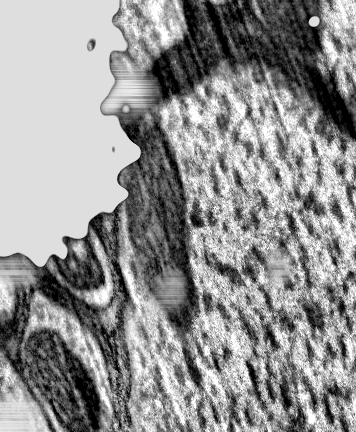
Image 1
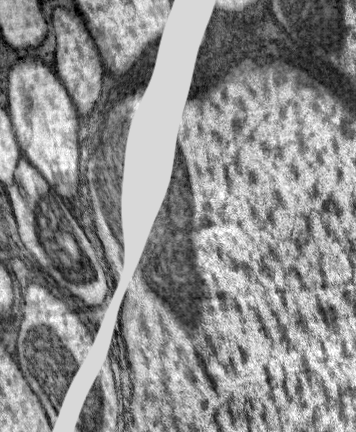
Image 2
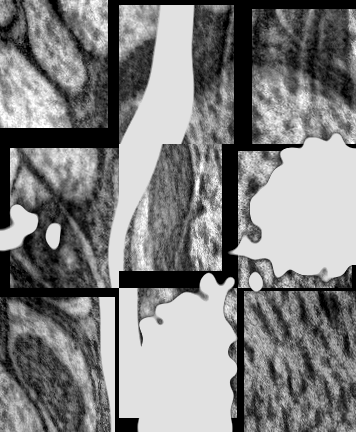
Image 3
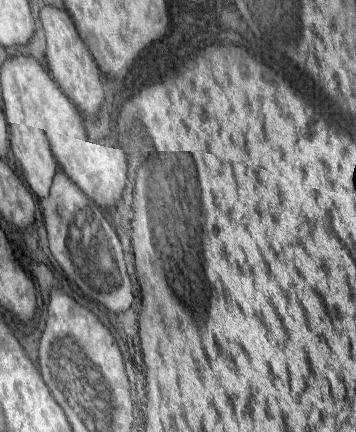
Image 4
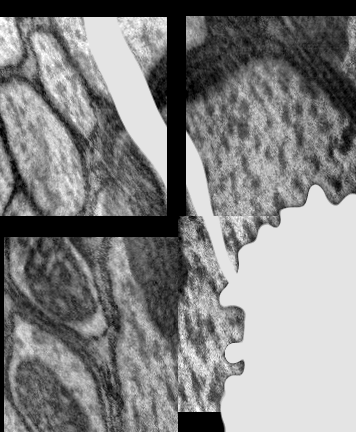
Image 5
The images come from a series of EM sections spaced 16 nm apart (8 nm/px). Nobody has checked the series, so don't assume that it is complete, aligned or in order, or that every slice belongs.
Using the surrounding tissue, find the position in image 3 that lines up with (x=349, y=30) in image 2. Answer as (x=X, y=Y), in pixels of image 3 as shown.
(x=352, y=36)

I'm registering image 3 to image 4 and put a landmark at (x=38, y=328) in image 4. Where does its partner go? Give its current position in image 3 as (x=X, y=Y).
(x=1, y=331)

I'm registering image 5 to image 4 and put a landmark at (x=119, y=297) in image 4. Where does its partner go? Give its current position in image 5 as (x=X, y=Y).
(x=91, y=323)

